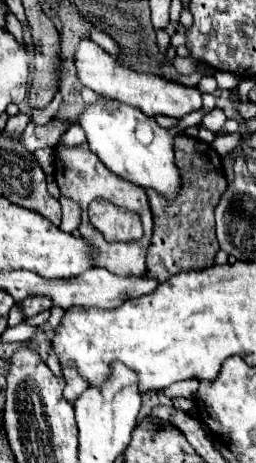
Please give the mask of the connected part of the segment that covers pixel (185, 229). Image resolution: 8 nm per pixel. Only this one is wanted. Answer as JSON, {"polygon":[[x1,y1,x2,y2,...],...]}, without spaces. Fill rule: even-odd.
{"polygon":[[184,134,174,140,176,166,180,170,182,186,174,200,166,200,156,194,156,190,146,188,150,208,154,214,154,236,148,248,148,272,146,276,164,282,184,270,204,270,214,264,214,256,220,250,216,242,214,228,214,210,226,190,226,178,222,168,222,158,216,150,210,150,208,144,198,138,188,138]]}

